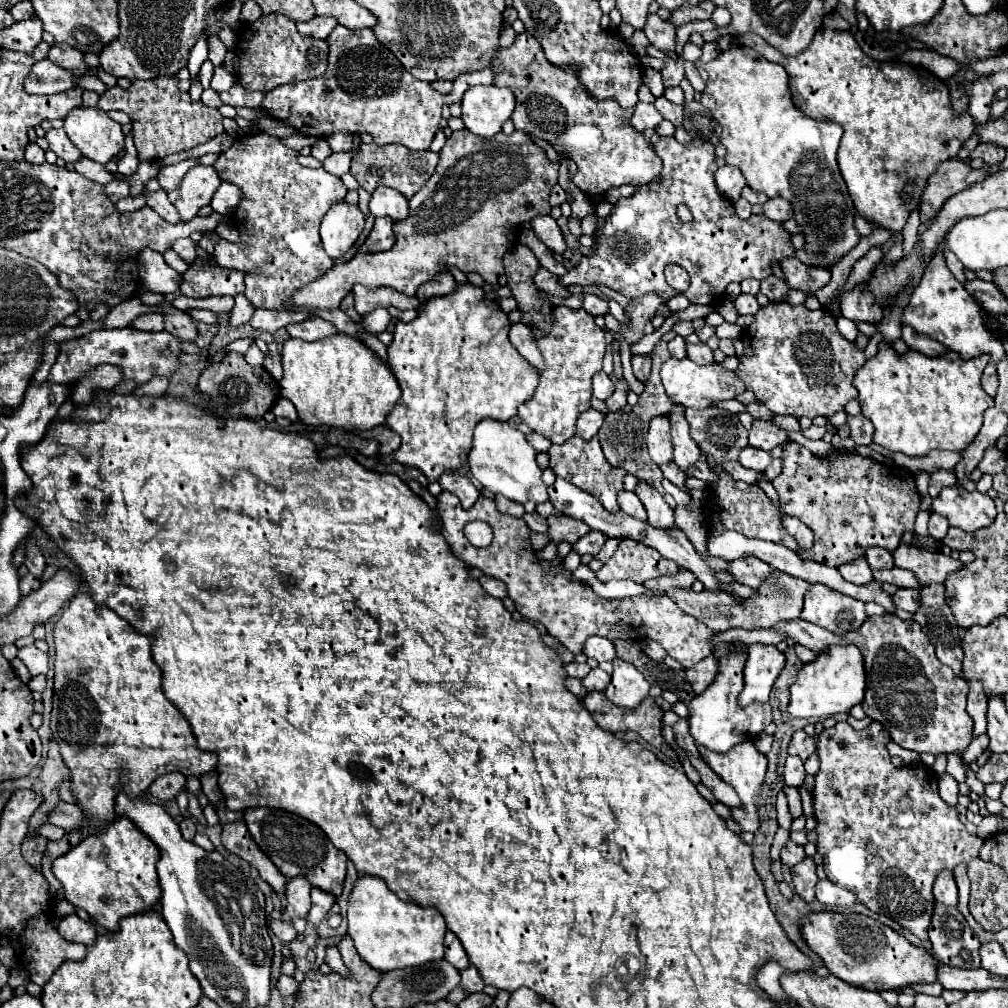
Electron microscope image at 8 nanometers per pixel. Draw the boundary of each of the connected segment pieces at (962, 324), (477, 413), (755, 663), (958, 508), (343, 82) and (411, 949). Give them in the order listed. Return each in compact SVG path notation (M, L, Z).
M940 250L926 266L922 280L910 298L910 304L904 308L902 324L908 324L916 332L938 340L946 348L958 352L964 360L972 360L980 354L988 354L992 356L992 362L998 364L1002 358L1006 358L1000 336L984 324L984 316L978 302L964 290L964 284L960 284L952 276L952 272L946 266L944 254Z
M458 284L448 296L430 298L412 322L396 322L394 342L388 346L388 364L398 378L402 398L386 418L386 426L402 438L400 448L390 454L394 462L418 468L428 482L436 482L448 470L458 474L468 472L466 456L474 426L484 418L510 420L516 416L518 404L526 402L536 390L538 370L524 362L524 358L514 350L508 340L508 330L508 316L500 314L496 302L486 302L484 290L472 284Z
M752 644L748 646L748 660L744 666L744 690L738 696L740 706L752 702L768 702L770 690L782 672L786 658L774 646Z
M960 486L944 488L932 500L932 510L944 516L950 526L958 526L966 532L980 530L974 526L990 526L996 518L996 506L990 496L982 492L968 492Z
M336 26L326 42L330 46L326 74L320 78L314 78L314 80L278 86L276 90L266 94L262 106L274 118L296 128L300 134L324 138L338 130L344 130L350 134L368 132L374 136L374 142L378 146L396 142L410 150L428 150L428 146L438 130L440 118L442 118L440 112L444 106L444 96L440 92L436 92L428 82L420 82L408 70L404 70L400 60L384 44L378 42L372 28L350 30L346 26Z
M360 876L348 900L348 934L364 962L380 972L422 966L444 958L446 922L440 912L402 902L382 878Z

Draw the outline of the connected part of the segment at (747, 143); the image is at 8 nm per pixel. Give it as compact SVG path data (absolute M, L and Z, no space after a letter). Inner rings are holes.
M734 46L726 52L720 52L714 60L702 64L702 68L708 72L708 82L700 102L722 126L720 142L726 146L726 164L738 166L752 190L764 192L768 198L786 198L794 210L794 220L802 228L800 234L806 238L804 250L808 258L816 260L824 268L830 268L860 242L860 234L854 226L856 208L836 164L842 126L834 122L810 120L808 116L800 114L800 110L796 110L796 106L792 104L788 74L784 66L768 62L766 58L760 58L758 54L748 50L752 48Z

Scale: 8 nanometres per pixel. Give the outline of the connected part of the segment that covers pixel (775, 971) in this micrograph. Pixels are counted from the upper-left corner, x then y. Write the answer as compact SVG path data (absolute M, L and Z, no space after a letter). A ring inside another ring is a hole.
M766 962L766 966L762 966L756 974L756 982L760 982L760 988L766 990L768 994L772 994L772 998L776 998L776 1002L780 1002L780 1006L790 1002L790 998L784 994L782 986L780 986L782 974L784 974L784 968L778 962Z

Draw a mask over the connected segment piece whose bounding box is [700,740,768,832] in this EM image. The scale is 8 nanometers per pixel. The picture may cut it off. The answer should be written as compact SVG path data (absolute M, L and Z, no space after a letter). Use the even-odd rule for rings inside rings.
M742 742L742 744L736 744L728 754L712 754L712 750L704 750L700 748L700 756L710 764L710 768L726 782L730 784L738 798L740 798L740 806L736 808L730 808L730 814L732 814L732 820L744 830L744 832L756 832L760 828L760 816L758 816L758 796L762 792L762 786L764 786L764 778L766 778L766 756L760 754L754 746L754 742Z

